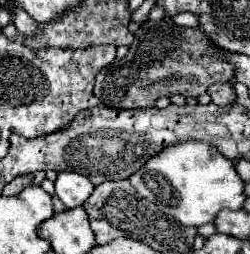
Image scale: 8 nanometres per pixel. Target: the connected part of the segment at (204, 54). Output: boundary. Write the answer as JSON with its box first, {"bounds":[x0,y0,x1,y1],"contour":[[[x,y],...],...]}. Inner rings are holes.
{"bounds":[94,19,232,109],"contour":[[[172,19],[144,21],[142,29],[136,31],[130,51],[124,59],[116,59],[96,75],[94,95],[112,109],[148,109],[154,107],[156,99],[184,95],[196,99],[212,83],[232,81],[232,65],[216,59],[214,47],[208,43],[200,29],[188,29],[176,25]]]}

